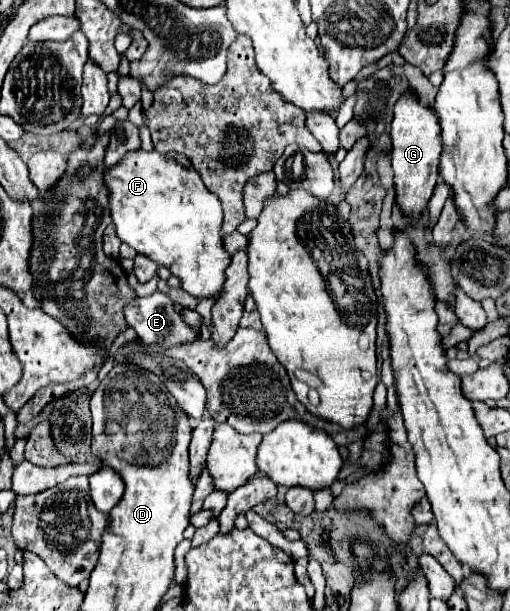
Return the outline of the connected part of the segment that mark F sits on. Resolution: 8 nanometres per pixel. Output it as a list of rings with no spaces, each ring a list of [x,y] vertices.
[[[136,150],[136,152],[130,152],[130,154],[122,160],[122,164],[106,170],[104,182],[106,182],[108,190],[110,190],[112,222],[114,222],[114,226],[116,226],[118,238],[120,238],[124,244],[132,246],[138,254],[142,254],[142,256],[158,262],[158,266],[166,266],[166,268],[180,280],[180,288],[182,288],[184,292],[188,292],[190,296],[194,296],[194,298],[220,298],[220,296],[222,296],[224,280],[226,280],[224,270],[230,266],[230,254],[228,254],[226,248],[224,248],[224,238],[222,238],[222,230],[220,230],[220,228],[222,228],[222,206],[220,206],[220,202],[218,202],[218,196],[214,196],[214,194],[210,194],[210,190],[206,190],[204,182],[198,178],[198,172],[190,166],[190,160],[188,160],[186,156],[176,154],[176,152],[174,152],[174,154],[160,154],[160,152],[156,152],[156,150],[152,150],[152,152]]]

